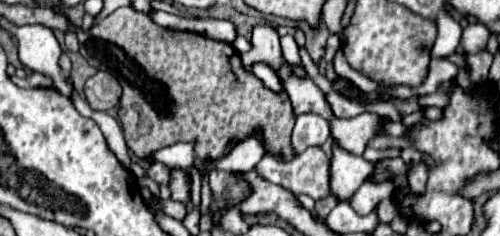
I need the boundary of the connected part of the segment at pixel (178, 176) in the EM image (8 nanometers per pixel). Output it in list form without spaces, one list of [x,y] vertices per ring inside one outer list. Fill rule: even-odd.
[[[171,168],[171,180],[169,180],[171,200],[187,204],[191,200],[191,178],[181,168]]]

